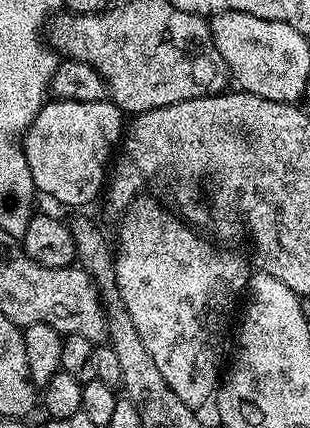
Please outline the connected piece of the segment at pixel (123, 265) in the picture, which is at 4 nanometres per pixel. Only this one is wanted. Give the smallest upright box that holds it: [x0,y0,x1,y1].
[113,197,252,408]

